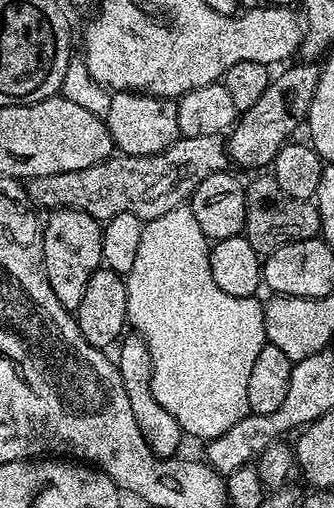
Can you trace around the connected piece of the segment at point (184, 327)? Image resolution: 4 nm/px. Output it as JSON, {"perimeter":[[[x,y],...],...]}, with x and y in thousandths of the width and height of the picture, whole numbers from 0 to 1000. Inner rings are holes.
{"perimeter":[[[545,404],[512,411],[506,419],[488,419],[488,427],[464,427],[443,433],[428,445],[428,467],[416,474],[416,498],[404,498],[404,522],[392,522],[392,537],[374,549],[380,569],[380,630],[383,642],[407,657],[440,671],[440,687],[452,695],[452,774],[500,813],[512,813],[536,829],[557,858],[581,856],[599,868],[623,868],[680,852],[704,829],[716,829],[731,817],[749,815],[740,789],[740,748],[751,744],[751,724],[763,719],[763,703],[775,703],[775,687],[796,679],[793,663],[793,608],[784,591],[769,585],[692,585],[692,577],[668,577],[656,561],[644,561],[644,545],[632,545],[632,522],[626,520],[626,490],[632,478],[614,461],[596,451],[596,435],[584,435],[584,419],[563,404]]]}

